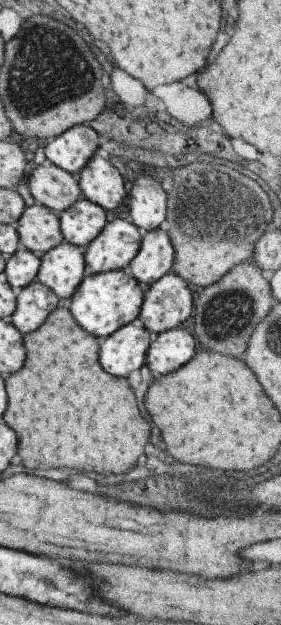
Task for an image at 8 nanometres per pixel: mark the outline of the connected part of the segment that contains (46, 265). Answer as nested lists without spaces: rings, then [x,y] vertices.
[[[63,241],[41,259],[37,280],[55,292],[59,299],[73,297],[85,275],[84,251]]]

